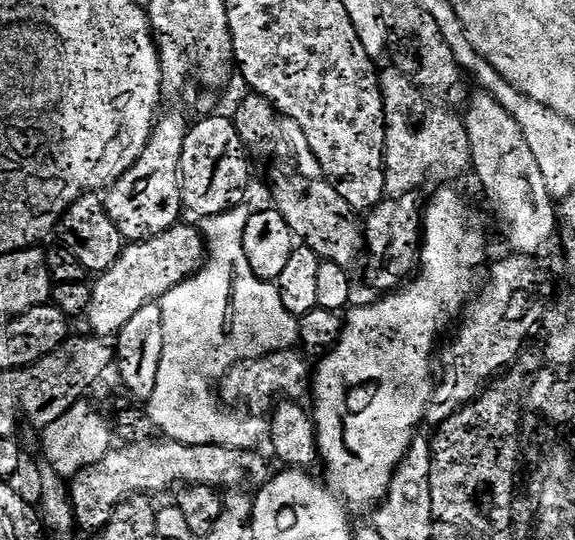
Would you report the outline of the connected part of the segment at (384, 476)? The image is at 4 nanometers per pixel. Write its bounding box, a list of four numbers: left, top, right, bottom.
[310,189,488,503]

